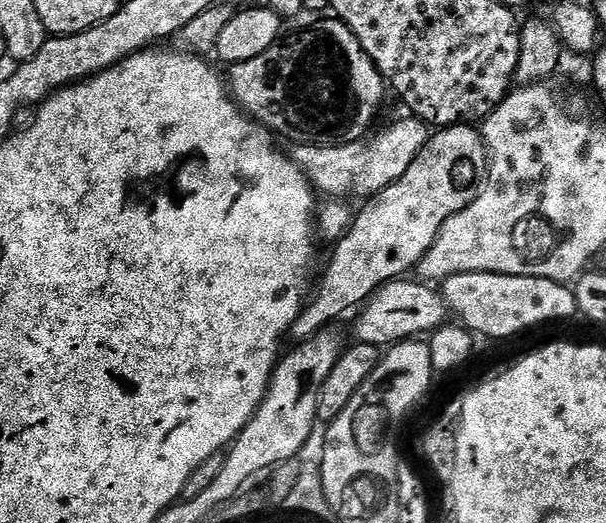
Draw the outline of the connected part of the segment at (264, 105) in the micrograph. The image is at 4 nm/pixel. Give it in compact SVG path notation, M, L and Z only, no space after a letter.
M325 16L314 22L317 22L314 26L309 26L290 38L282 37L271 48L267 48L263 56L255 56L255 60L243 60L229 66L227 89L233 101L253 121L260 122L274 135L282 134L289 144L346 146L352 142L361 142L374 129L373 121L385 102L385 94L387 95L387 83L346 22L333 16Z

